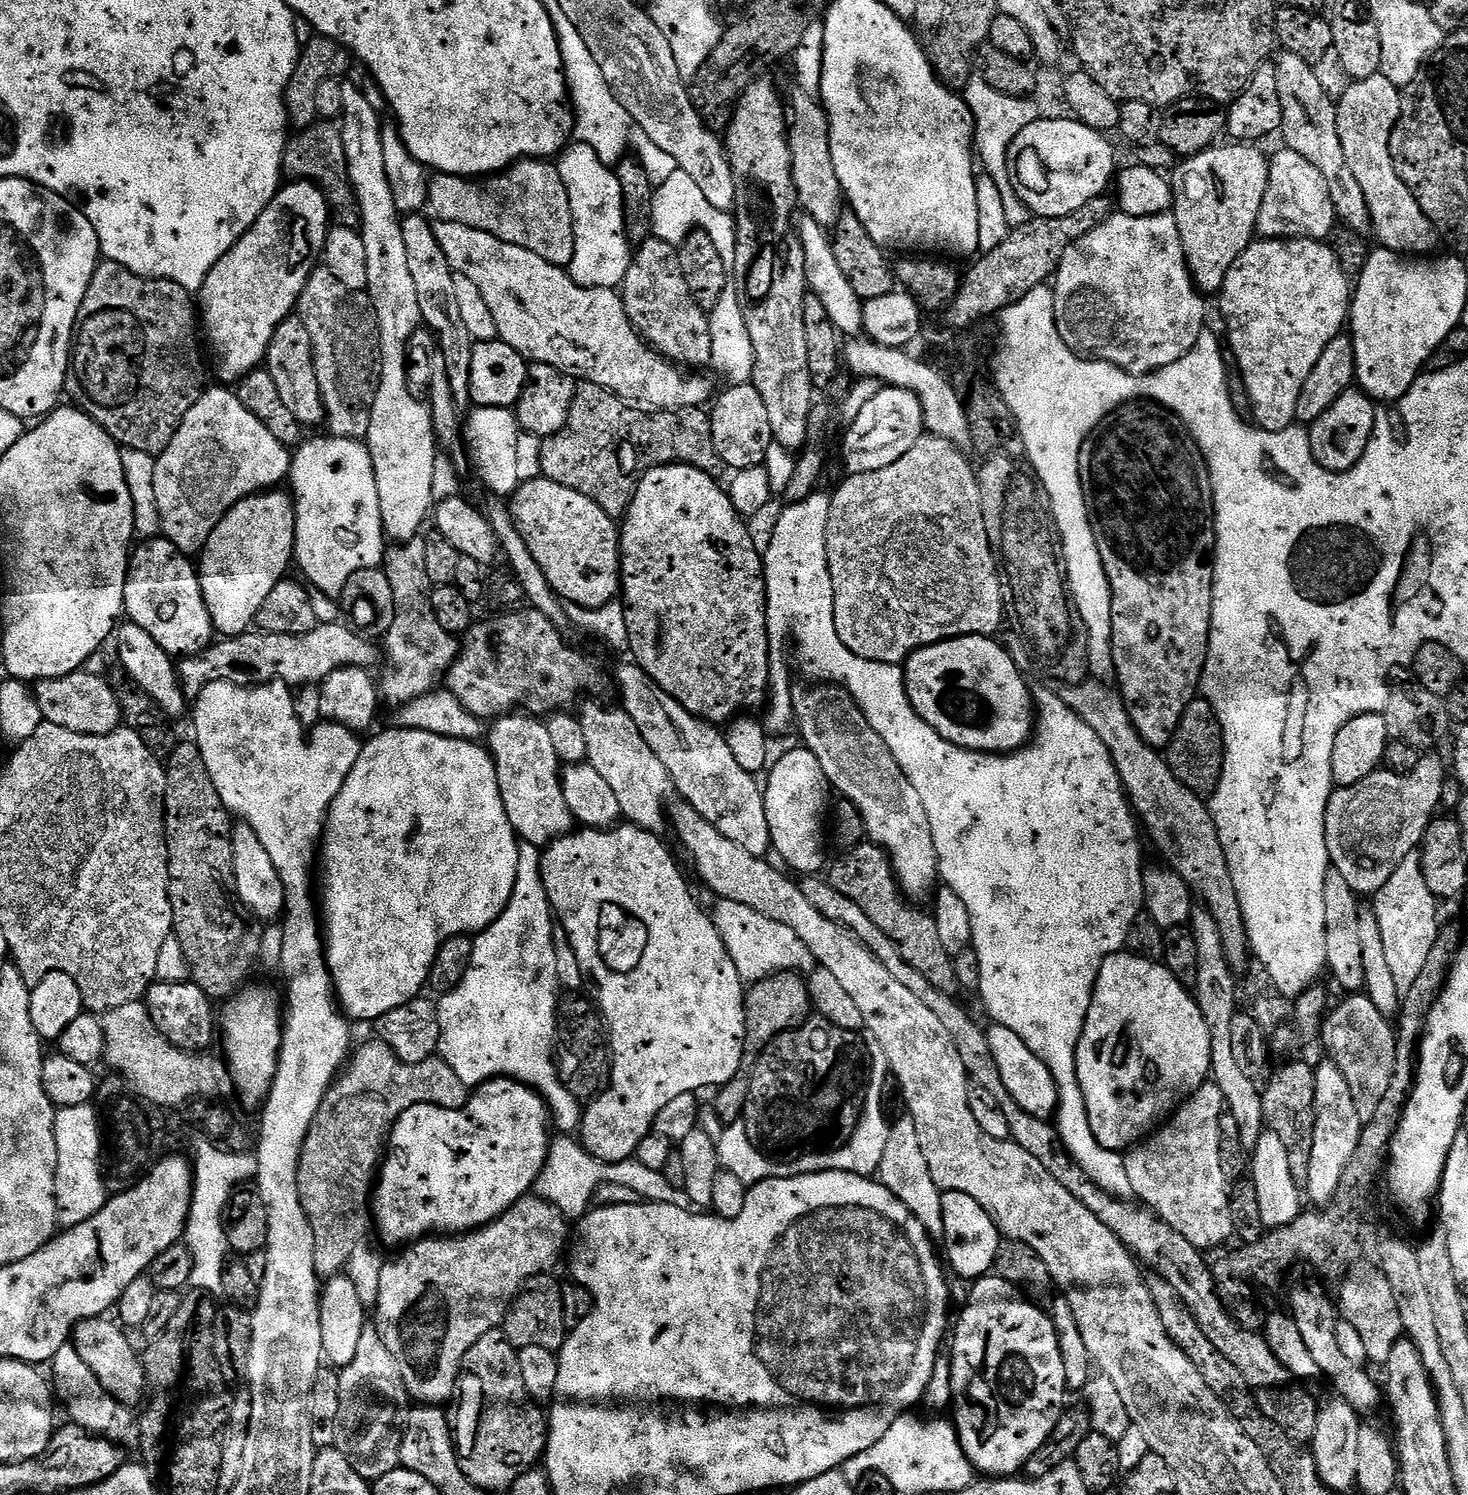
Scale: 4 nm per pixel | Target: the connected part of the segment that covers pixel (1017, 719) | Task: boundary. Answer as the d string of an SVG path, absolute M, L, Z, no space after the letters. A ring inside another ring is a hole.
M962 636L954 637L951 640L938 641L936 644L919 648L908 657L906 663L903 665L904 685L906 686L908 697L916 713L920 715L924 722L929 724L939 736L946 738L946 742L950 742L954 746L965 748L971 752L1007 754L1009 752L1019 752L1025 744L1031 741L1034 735L1034 701L1032 699L1032 688L1030 684L1024 681L1025 673L1014 662L1014 658L1008 652L1007 647L1005 647L1003 643L995 644L995 642L995 639L986 636Z

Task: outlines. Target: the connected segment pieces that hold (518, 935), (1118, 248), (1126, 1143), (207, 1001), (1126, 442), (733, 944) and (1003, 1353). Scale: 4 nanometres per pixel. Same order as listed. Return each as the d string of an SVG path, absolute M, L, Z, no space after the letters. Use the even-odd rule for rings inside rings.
M521 843L518 850L518 878L514 882L514 894L510 894L510 902L506 910L485 932L479 933L472 942L472 967L466 970L462 982L452 992L445 992L439 997L436 1004L436 1017L440 1023L440 1046L438 1049L439 1059L444 1060L462 1078L462 1082L470 1090L475 1090L488 1080L497 1078L507 1078L518 1080L522 1084L540 1093L544 1098L544 1103L549 1109L577 1107L578 1101L574 1094L570 1094L568 1084L562 1079L558 1067L557 1057L552 1057L552 1043L555 1045L558 1040L558 989L560 979L558 978L558 958L556 957L556 947L554 946L554 913L548 905L548 895L546 886L542 882L542 870L540 869L541 849L535 848L532 844Z
M1171 211L1157 216L1109 215L1102 226L1090 230L1086 238L1078 238L1078 242L1062 254L1060 266L1054 273L1052 297L1056 329L1072 352L1089 360L1110 362L1135 376L1147 376L1178 362L1206 330L1205 297L1192 283L1178 222Z
M1127 950L1115 952L1110 958L1106 958L1106 962L1102 962L1102 970L1098 970L1098 978L1092 991L1092 1005L1086 1014L1086 1022L1078 1042L1076 1069L1082 1094L1086 1098L1086 1110L1090 1118L1090 1130L1094 1130L1094 1138L1098 1138L1098 1142L1107 1152L1131 1149L1139 1145L1149 1134L1157 1131L1176 1109L1209 1079L1212 1055L1210 1054L1210 1030L1206 1026L1206 1018L1202 1018L1202 1010L1198 1010L1193 993L1185 985L1180 984L1178 978L1174 978L1172 971L1164 967L1163 963L1134 956Z
M156 980L148 987L147 992L144 993L144 1005L148 1008L150 1018L154 1022L154 1026L158 1026L158 1030L162 1035L169 1040L174 1046L178 1046L187 1052L194 1052L197 1054L204 1054L209 1051L208 1048L212 1044L212 1039L217 1039L218 1036L218 1012L214 1007L212 997L208 996L199 986L188 980L182 982L166 982L165 980Z
M1133 402L1123 404L1122 407L1116 408L1108 416L1108 419L1098 425L1095 430L1086 438L1084 445L1080 447L1080 481L1084 487L1084 495L1090 501L1090 519L1092 521L1092 529L1096 535L1096 545L1098 546L1098 554L1102 558L1102 566L1106 570L1106 578L1108 579L1108 589L1112 591L1112 666L1114 669L1115 679L1120 679L1118 683L1118 691L1120 697L1124 700L1126 710L1130 714L1130 722L1134 722L1134 726L1138 730L1138 734L1151 748L1157 750L1167 749L1168 743L1174 738L1178 722L1182 718L1182 714L1186 710L1186 706L1190 706L1190 702L1197 695L1200 679L1204 673L1204 666L1208 662L1208 636L1212 632L1212 565L1214 563L1214 553L1216 551L1216 507L1214 506L1214 494L1212 492L1212 473L1209 469L1206 458L1202 454L1202 450L1198 446L1198 442L1190 434L1190 430L1184 425L1168 408L1163 408L1160 404L1151 402Z
M717 899L715 903L716 909L710 912L711 918L734 962L734 970L738 970L745 985L751 986L779 972L808 974L813 971L814 961L810 950L806 950L802 938L798 938L790 926L782 926L782 922L766 918L766 914L758 914L758 910L742 906L742 902Z
M989 1274L980 1277L971 1285L972 1293L968 1296L968 1305L960 1312L960 1321L955 1321L954 1335L952 1340L952 1356L950 1363L952 1366L952 1403L951 1407L956 1408L956 1433L960 1436L960 1445L966 1454L966 1458L971 1462L973 1469L977 1473L988 1478L1012 1478L1023 1469L1037 1450L1044 1445L1046 1438L1054 1430L1054 1426L1060 1420L1061 1412L1065 1411L1064 1387L1068 1384L1068 1368L1064 1365L1064 1352L1060 1349L1060 1336L1056 1333L1056 1324L1047 1316L1045 1309L1041 1305L1033 1304L1027 1299L1020 1289L1014 1287L1010 1282L1006 1282L998 1274Z

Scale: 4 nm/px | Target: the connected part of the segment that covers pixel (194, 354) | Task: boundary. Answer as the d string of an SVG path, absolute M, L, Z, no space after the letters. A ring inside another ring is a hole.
M104 260L97 264L94 278L90 278L90 286L86 286L86 298L82 298L82 306L78 310L74 343L70 349L68 378L64 381L64 392L67 399L69 396L72 399L69 401L75 407L90 418L94 418L94 422L98 422L98 426L102 426L102 430L106 430L106 434L110 434L121 449L142 450L146 454L157 457L166 450L166 446L170 446L170 438L174 438L182 418L186 418L190 406L194 406L194 402L198 402L198 398L206 390L204 364L200 361L200 344L202 348L202 340L198 335L198 304L193 293L178 286L173 280L153 280L151 276L139 276L126 270L126 266L118 262Z

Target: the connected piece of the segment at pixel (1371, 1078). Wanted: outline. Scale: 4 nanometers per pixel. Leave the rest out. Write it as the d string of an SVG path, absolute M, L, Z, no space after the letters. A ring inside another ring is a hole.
M1353 993L1344 1002L1327 1013L1319 1029L1319 1036L1329 1057L1342 1070L1343 1077L1350 1082L1360 1119L1372 1120L1383 1095L1390 1090L1397 1065L1396 1030L1393 1023L1378 1010L1374 1002L1363 993Z

